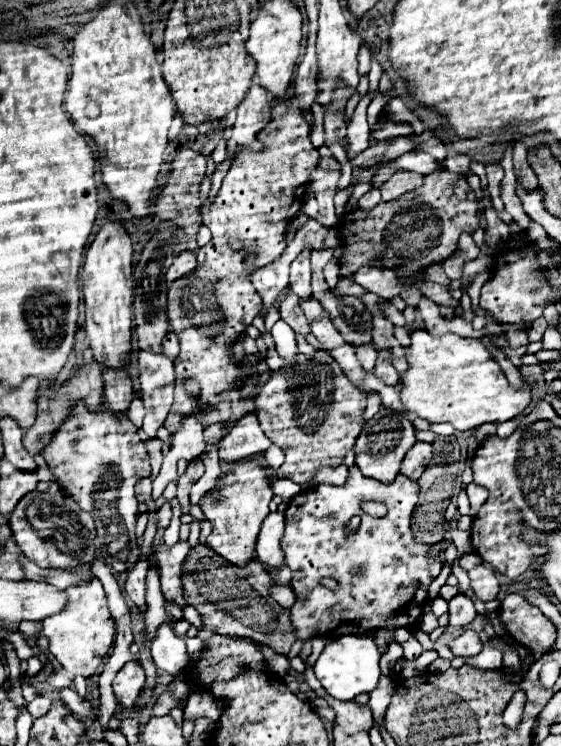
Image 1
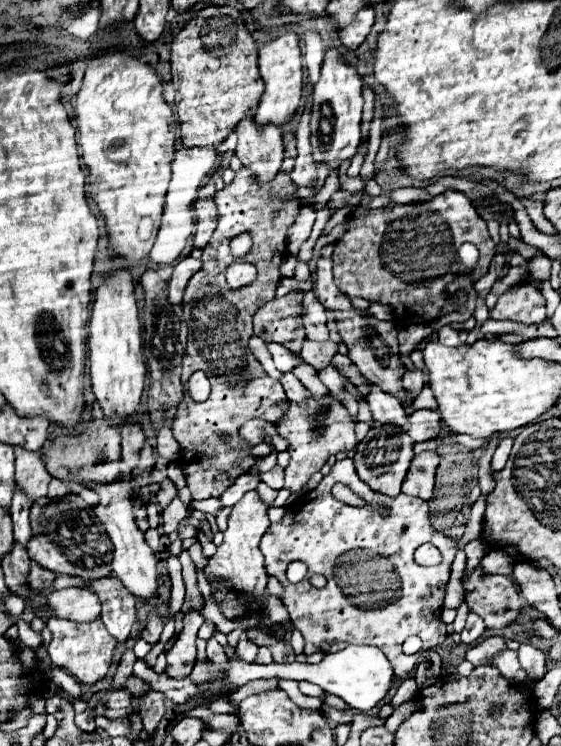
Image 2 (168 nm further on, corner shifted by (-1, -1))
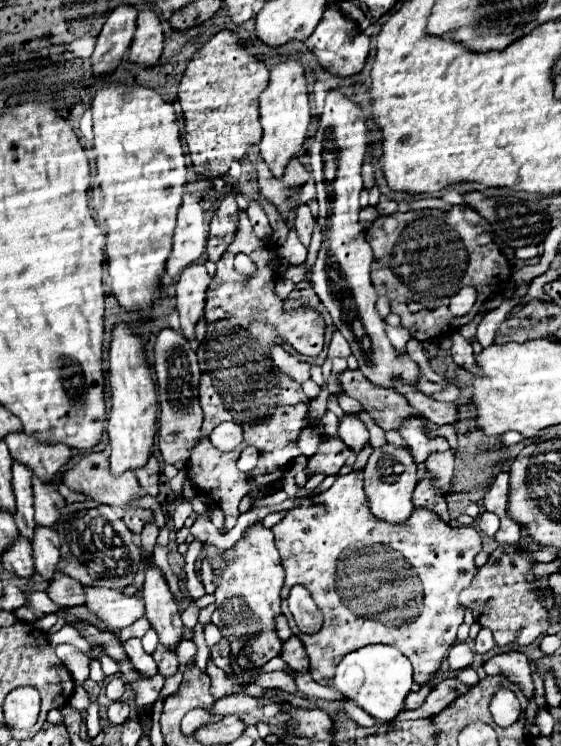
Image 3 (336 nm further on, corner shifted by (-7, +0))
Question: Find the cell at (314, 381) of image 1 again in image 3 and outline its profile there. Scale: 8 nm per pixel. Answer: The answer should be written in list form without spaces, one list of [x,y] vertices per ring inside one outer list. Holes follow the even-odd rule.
[[[330,440],[324,444],[330,444],[330,446],[328,448],[324,446],[320,450],[320,454],[316,452],[310,458],[308,468],[316,468],[322,474],[336,474],[340,470],[340,466],[344,466],[344,462],[346,462],[348,454],[352,454],[352,450],[342,440]]]

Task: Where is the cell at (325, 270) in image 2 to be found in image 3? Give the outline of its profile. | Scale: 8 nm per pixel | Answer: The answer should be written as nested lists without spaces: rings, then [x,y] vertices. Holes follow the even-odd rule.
[[[401,324],[398,326],[386,326],[386,333],[391,343],[398,352],[405,352],[407,342],[412,338],[410,332]]]

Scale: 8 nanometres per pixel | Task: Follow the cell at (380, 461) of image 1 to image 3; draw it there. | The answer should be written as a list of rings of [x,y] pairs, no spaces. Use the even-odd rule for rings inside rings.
[[[374,448],[362,472],[364,472],[364,490],[370,500],[372,514],[394,524],[404,522],[414,508],[412,492],[418,482],[418,470],[412,452],[408,448],[396,448],[394,452],[384,454],[384,448]]]

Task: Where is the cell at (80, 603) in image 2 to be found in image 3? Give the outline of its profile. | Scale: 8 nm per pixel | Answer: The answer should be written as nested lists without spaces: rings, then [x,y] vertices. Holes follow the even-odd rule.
[[[84,588],[84,606],[104,620],[110,630],[122,630],[144,616],[144,602],[110,588]]]

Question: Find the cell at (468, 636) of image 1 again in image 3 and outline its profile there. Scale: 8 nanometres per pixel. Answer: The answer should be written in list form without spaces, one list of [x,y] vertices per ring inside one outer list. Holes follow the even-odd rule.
[[[502,652],[492,656],[490,660],[486,660],[484,664],[486,674],[502,674],[506,676],[510,682],[518,684],[518,688],[526,694],[528,700],[532,700],[534,696],[534,684],[532,684],[532,676],[530,676],[530,666],[528,666],[528,658],[524,652]]]

